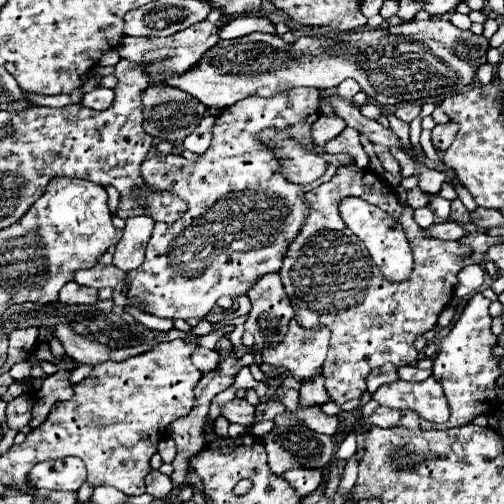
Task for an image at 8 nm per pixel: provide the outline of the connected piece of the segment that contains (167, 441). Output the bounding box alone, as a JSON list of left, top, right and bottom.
[157,438,176,464]

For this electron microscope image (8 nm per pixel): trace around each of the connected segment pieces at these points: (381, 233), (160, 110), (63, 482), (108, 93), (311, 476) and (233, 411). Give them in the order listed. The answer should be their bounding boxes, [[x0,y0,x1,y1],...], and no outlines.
[[340,198,414,282],[142,86,206,142],[28,458,86,492],[84,88,114,110],[284,466,322,494],[220,398,254,426]]

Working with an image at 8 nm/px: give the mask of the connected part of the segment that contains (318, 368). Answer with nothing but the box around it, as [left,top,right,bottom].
[262,320,328,382]

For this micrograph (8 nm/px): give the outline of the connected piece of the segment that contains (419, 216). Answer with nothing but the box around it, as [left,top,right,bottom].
[414,206,434,228]

